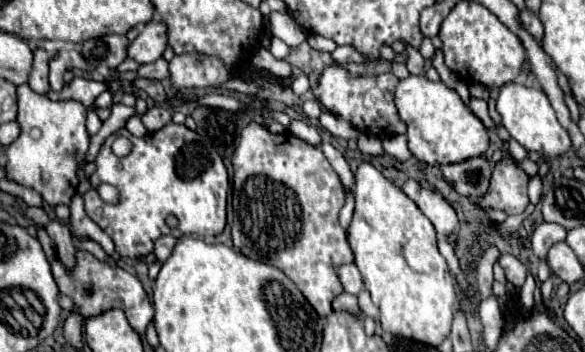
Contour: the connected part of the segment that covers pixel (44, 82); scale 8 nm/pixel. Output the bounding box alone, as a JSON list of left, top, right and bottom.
[28,49,57,95]

